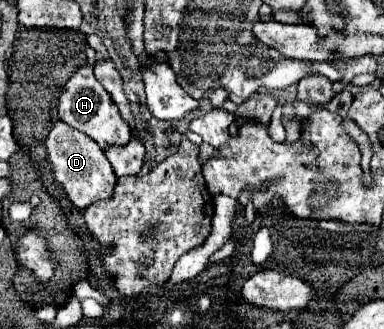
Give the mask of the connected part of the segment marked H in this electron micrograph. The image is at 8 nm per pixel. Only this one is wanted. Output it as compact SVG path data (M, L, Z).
M88 48L88 64L78 68L68 80L68 84L64 84L64 92L58 104L60 118L68 122L72 128L88 134L94 142L98 142L102 150L106 150L106 146L112 146L112 144L126 144L132 138L132 130L128 128L128 122L120 116L120 110L116 108L116 104L112 104L112 98L108 96L108 92L104 92L104 86L96 80L92 68L94 68L94 50Z

